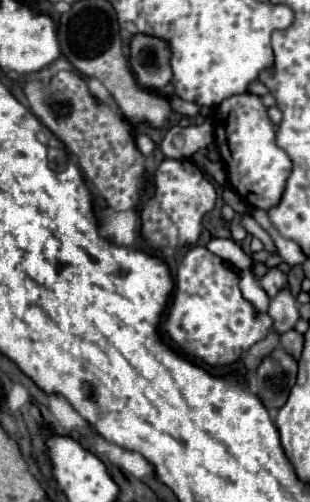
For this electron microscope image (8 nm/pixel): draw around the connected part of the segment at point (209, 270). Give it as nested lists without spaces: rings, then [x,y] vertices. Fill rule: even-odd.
[[[192,247],[186,253],[176,273],[176,293],[174,293],[170,315],[166,321],[166,331],[172,341],[176,341],[186,353],[206,361],[208,365],[220,365],[220,363],[236,361],[242,351],[250,349],[256,341],[260,341],[268,333],[270,325],[272,325],[272,319],[266,313],[256,315],[252,305],[244,301],[238,289],[238,273],[232,269],[228,261],[212,255],[206,247]]]

